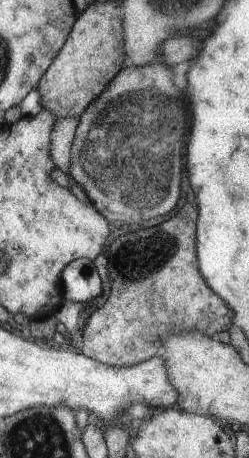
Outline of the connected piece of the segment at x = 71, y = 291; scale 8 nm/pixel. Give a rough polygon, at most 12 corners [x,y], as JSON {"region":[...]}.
{"region":[[92,260],[63,270],[64,298],[92,303],[102,292]]}

